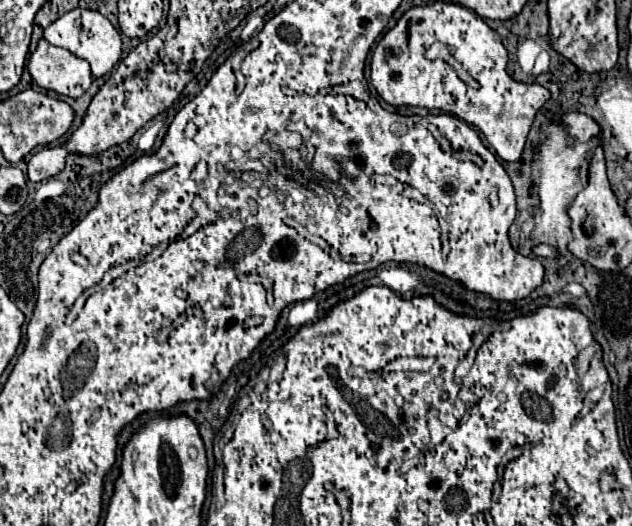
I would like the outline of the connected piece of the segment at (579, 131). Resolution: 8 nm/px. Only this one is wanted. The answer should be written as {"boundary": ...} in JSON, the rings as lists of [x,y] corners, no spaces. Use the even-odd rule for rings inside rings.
{"boundary":[[[568,113],[566,125],[570,125],[570,133],[574,133],[574,137],[578,137],[578,141],[588,141],[588,139],[600,135],[598,123],[584,113]]]}

